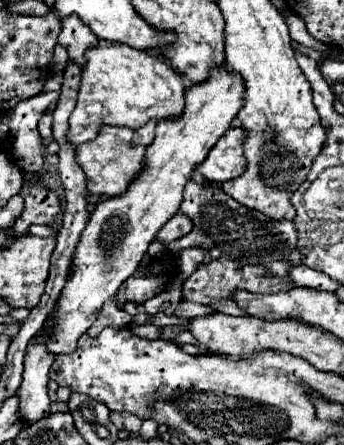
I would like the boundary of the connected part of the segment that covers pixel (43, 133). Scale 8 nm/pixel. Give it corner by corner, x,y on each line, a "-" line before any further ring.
44,114
38,123
38,132
42,138
52,137
52,114

